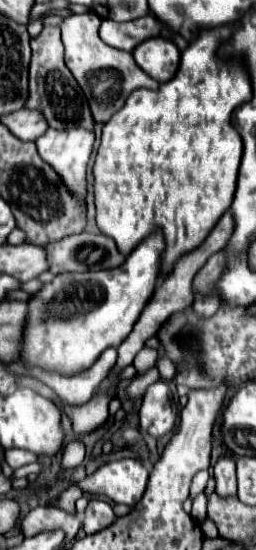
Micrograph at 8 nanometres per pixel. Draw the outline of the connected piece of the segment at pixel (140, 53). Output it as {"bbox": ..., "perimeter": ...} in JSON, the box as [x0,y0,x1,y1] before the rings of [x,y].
{"bbox":[133,37,181,83],"perimeter":[[[151,37],[133,49],[135,63],[157,83],[165,83],[175,75],[179,57],[181,53],[175,43],[161,37]]]}

